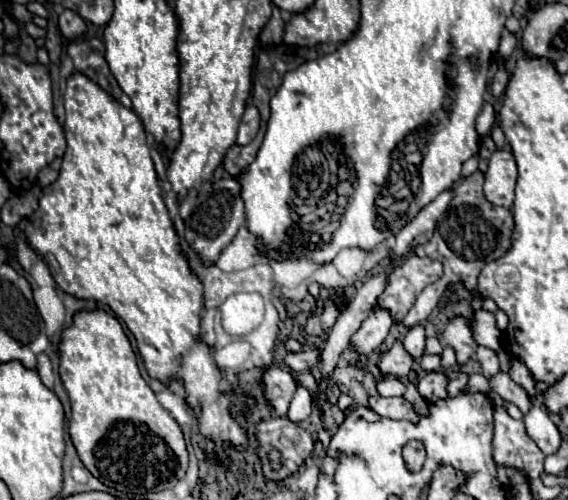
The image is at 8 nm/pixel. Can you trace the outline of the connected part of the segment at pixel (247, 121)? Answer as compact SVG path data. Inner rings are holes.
M249 105L243 113L243 119L241 119L241 125L239 125L239 133L237 133L237 145L247 145L255 133L259 129L259 111L257 107Z

